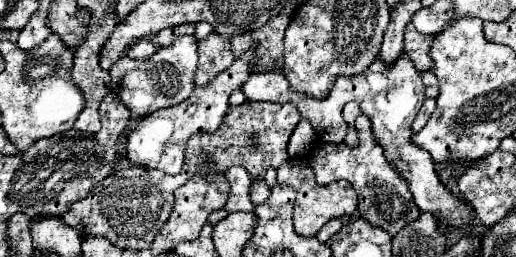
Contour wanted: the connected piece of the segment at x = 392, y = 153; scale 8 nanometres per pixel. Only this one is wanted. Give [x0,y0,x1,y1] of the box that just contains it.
[242,54,474,230]

